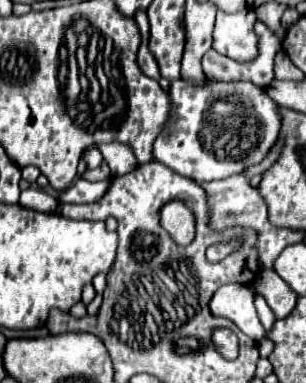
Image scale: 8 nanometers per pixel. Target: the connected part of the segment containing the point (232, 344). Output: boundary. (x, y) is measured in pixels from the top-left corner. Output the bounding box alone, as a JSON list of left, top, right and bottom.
[213,330,237,360]

